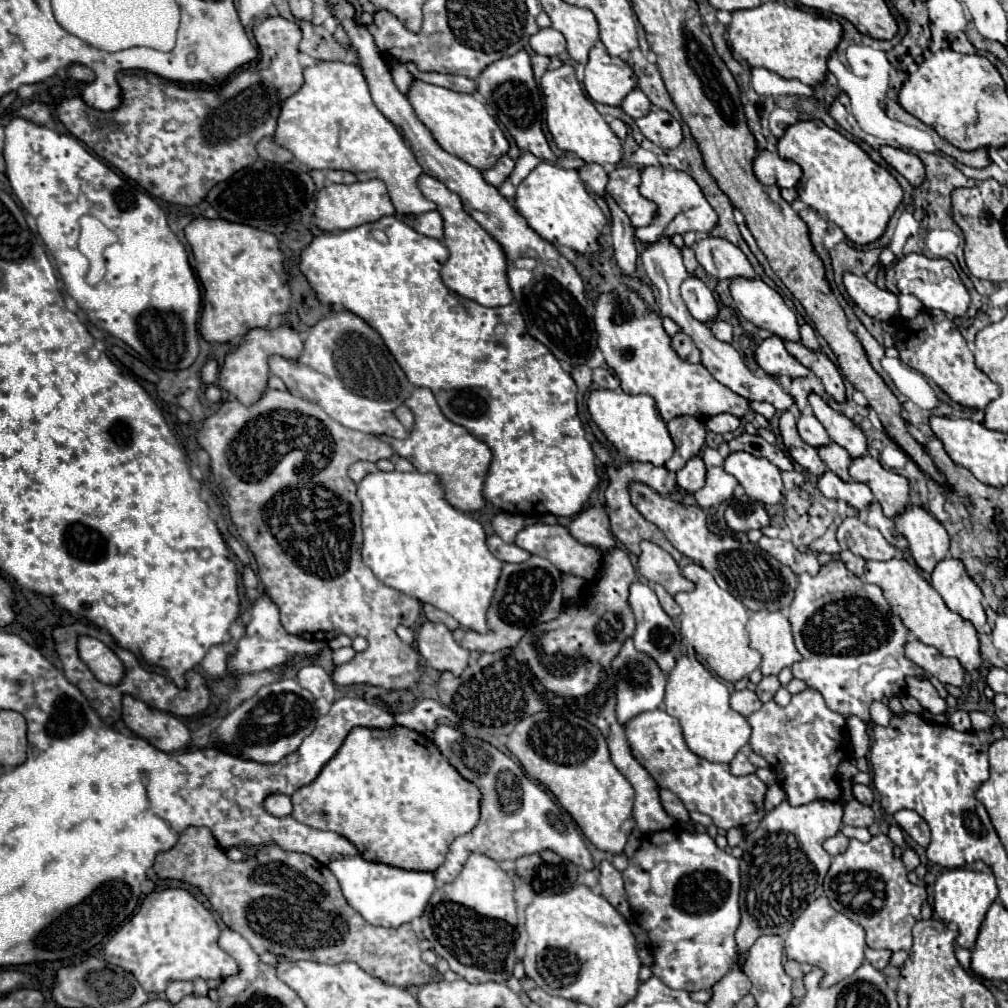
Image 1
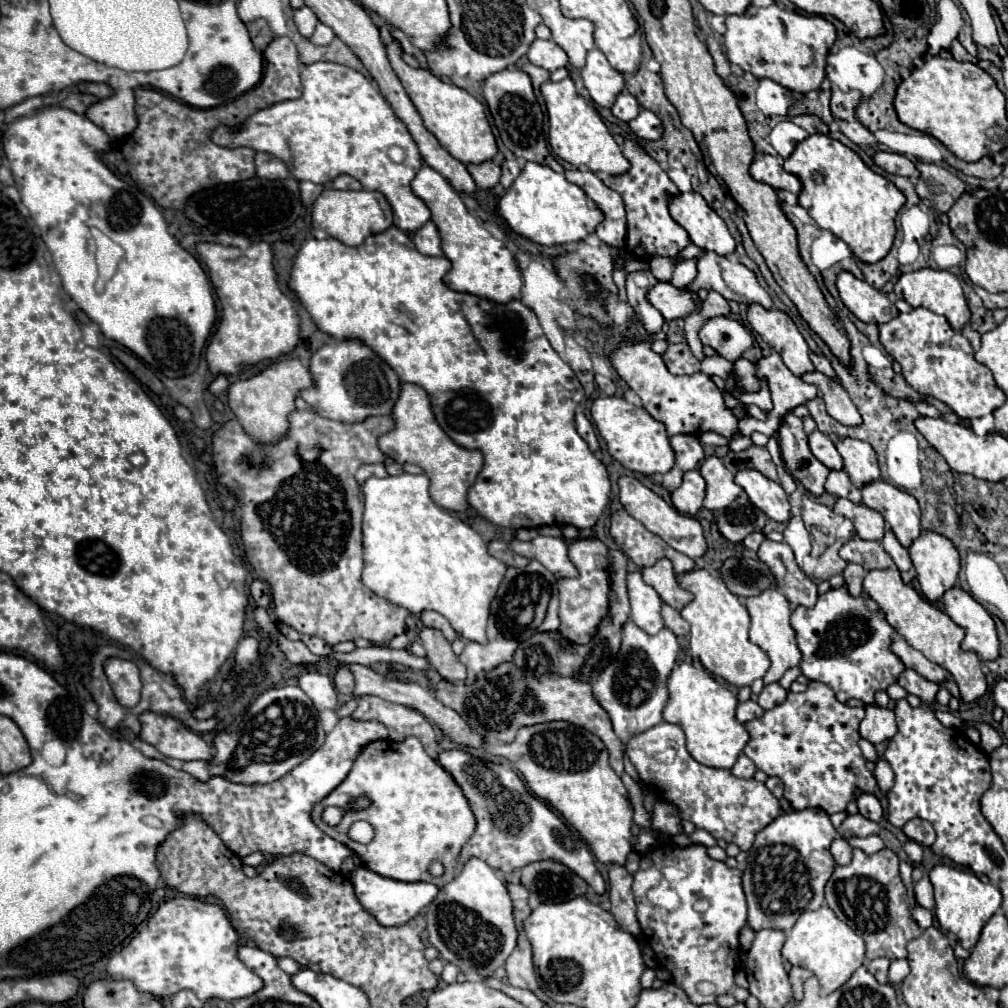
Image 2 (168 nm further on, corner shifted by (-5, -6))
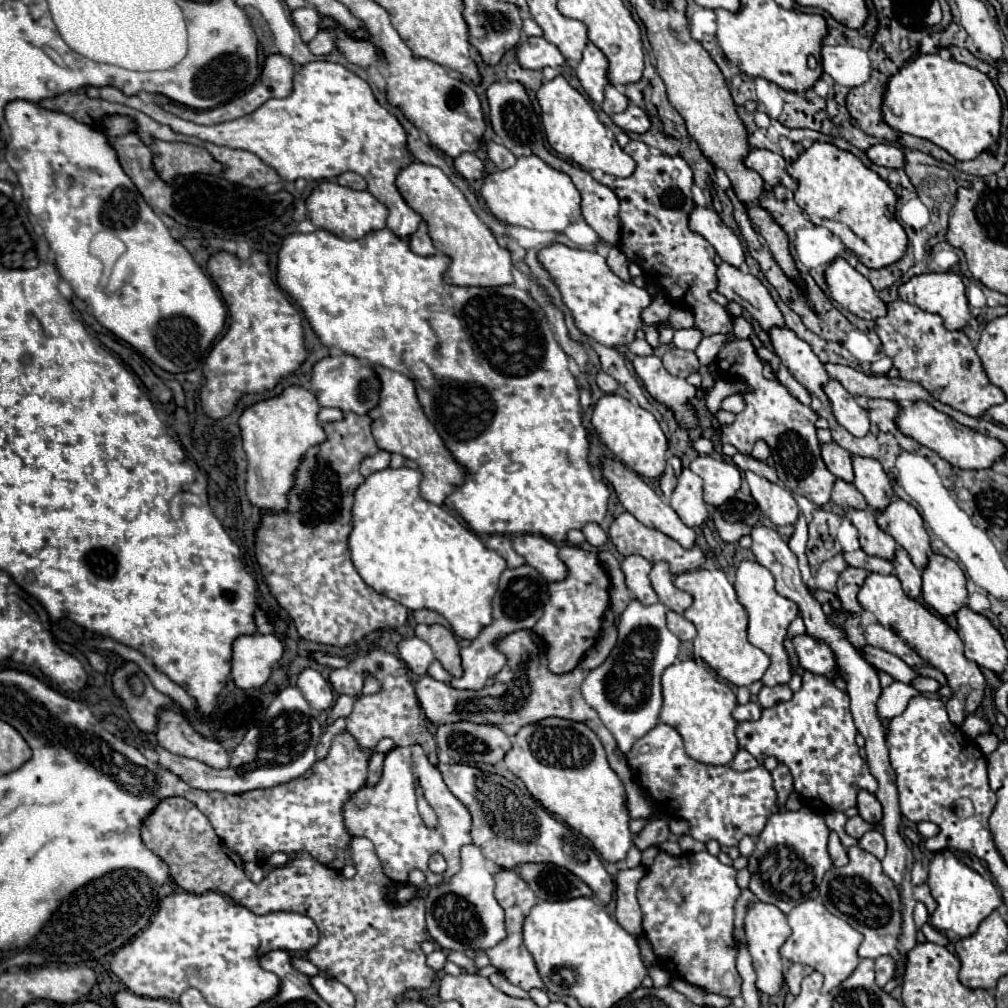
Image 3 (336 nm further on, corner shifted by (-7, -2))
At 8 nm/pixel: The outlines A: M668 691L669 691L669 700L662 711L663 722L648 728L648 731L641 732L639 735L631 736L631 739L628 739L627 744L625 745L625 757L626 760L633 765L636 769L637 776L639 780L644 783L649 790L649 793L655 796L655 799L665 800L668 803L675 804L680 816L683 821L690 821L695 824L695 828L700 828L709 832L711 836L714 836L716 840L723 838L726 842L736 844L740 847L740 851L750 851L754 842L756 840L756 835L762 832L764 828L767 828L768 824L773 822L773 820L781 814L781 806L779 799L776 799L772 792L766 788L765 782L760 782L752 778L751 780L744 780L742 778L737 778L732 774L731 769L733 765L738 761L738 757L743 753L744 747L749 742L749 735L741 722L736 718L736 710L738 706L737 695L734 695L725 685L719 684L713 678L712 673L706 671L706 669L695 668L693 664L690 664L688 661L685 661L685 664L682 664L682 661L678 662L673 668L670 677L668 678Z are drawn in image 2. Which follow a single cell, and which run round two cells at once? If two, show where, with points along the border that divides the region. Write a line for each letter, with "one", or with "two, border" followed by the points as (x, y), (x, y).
A: two, border (663, 721), (677, 724), (684, 734), (687, 751), (696, 760), (704, 765), (730, 770)

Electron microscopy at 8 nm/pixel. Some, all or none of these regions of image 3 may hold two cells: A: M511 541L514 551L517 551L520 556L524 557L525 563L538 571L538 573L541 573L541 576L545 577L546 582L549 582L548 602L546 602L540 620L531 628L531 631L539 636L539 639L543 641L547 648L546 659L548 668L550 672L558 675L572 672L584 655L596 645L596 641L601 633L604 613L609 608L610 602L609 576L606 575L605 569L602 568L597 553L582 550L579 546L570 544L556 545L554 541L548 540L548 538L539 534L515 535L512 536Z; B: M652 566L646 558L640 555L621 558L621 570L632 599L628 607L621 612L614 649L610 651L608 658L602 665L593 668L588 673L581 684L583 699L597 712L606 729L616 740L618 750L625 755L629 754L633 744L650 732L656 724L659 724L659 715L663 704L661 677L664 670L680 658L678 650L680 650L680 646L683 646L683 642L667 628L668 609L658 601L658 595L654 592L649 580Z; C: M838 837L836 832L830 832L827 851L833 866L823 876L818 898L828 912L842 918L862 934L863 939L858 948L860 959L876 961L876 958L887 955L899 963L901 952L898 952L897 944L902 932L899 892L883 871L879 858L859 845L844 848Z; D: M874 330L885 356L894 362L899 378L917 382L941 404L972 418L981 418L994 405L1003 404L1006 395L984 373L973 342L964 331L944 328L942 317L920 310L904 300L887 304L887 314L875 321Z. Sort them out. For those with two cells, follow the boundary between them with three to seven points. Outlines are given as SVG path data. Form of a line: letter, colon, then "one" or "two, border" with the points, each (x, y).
A: two, border (560, 545), (557, 556), (565, 566), (567, 573), (559, 581), (551, 581), (549, 583)
B: two, border (632, 598), (635, 597), (644, 603), (658, 602)
C: two, border (847, 849), (847, 862), (844, 865), (833, 866)
D: one

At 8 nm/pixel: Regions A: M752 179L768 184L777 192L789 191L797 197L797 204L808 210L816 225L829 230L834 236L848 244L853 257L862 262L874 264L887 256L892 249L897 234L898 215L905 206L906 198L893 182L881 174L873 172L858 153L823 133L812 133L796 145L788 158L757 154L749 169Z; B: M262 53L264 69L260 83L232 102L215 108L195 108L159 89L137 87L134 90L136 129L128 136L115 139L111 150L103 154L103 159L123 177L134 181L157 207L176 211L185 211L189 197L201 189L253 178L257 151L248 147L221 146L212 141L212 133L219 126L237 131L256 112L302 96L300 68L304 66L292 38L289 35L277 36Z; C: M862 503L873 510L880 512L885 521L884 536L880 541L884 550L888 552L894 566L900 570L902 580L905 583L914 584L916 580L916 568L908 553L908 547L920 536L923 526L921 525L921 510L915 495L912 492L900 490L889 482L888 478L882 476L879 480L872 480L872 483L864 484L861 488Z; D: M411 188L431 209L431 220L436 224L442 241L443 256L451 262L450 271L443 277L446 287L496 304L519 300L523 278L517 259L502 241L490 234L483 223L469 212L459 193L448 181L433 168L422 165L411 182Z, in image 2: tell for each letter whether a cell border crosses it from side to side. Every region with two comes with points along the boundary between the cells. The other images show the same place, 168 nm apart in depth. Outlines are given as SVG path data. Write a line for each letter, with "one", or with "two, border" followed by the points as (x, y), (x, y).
A: two, border (782, 160), (783, 168), (793, 173), (801, 184), (801, 188), (796, 196)
B: one
C: two, border (885, 525), (895, 537), (907, 549)
D: one

